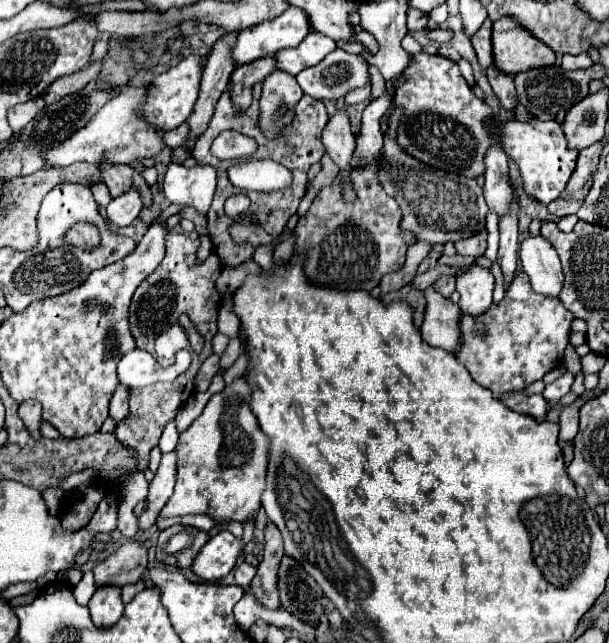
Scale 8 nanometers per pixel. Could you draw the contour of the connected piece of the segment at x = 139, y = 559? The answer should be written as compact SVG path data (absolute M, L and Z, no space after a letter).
M129 540L107 560L99 562L93 568L93 574L97 586L105 586L105 584L125 586L137 582L141 578L141 572L145 572L145 568L147 568L145 544L137 540Z

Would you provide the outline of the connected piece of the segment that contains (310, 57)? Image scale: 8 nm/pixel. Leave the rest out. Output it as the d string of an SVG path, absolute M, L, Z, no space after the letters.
M309 32L305 40L297 48L285 48L275 54L277 70L283 70L291 76L297 76L301 70L321 62L325 54L333 52L337 46L329 36L321 36L319 32Z

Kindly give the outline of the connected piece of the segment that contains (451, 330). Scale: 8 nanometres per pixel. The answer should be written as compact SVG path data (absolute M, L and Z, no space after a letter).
M433 288L425 290L427 310L421 326L423 340L431 346L439 346L447 352L459 352L461 348L461 310L451 300L441 298Z

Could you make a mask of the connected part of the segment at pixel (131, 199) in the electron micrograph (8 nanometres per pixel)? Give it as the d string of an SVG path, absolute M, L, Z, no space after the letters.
M129 192L125 196L119 196L117 200L111 200L107 206L107 220L115 226L129 226L141 212L141 196L137 192Z

